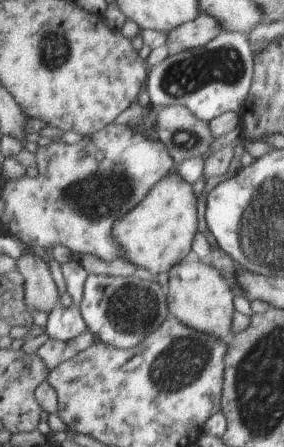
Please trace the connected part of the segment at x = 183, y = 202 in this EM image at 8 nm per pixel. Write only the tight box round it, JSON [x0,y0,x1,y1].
[112,170,198,275]

